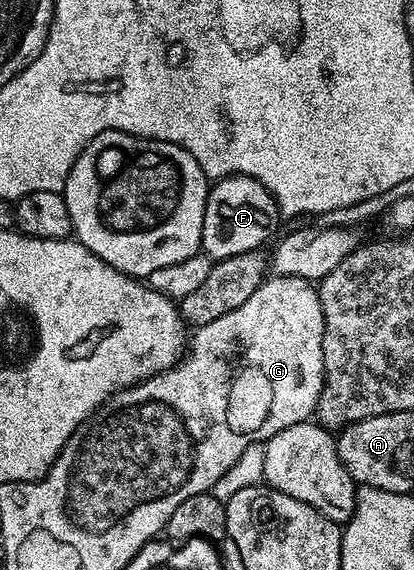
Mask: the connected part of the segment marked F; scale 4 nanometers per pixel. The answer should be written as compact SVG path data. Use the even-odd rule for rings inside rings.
M231 175L215 180L206 195L201 252L211 262L216 262L259 249L267 244L265 241L270 236L275 236L274 224L277 221L280 221L278 205L256 179Z

